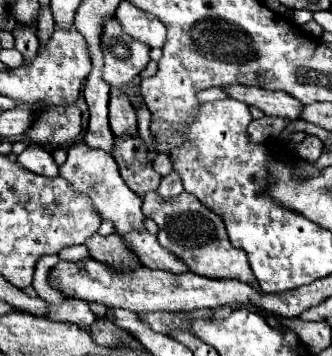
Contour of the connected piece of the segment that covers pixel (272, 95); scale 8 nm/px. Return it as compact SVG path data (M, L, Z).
M242 84L228 86L226 90L228 90L230 98L236 98L248 106L256 106L266 116L298 120L302 114L302 108L304 108L302 102L288 96L286 92L270 92L270 90L264 90L258 86L242 86Z

